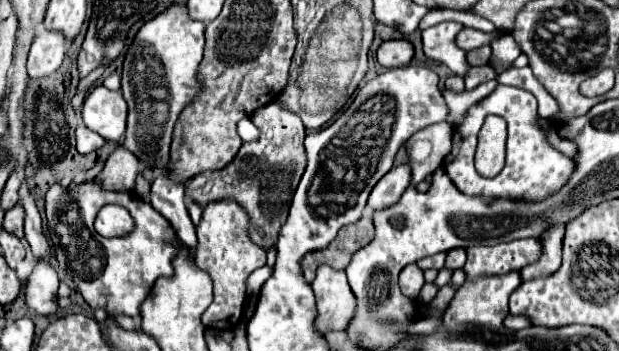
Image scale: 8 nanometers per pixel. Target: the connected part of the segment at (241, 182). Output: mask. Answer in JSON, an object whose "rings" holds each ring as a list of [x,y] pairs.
{"rings":[[[273,101],[255,111],[251,121],[261,129],[259,141],[243,143],[237,157],[223,169],[205,171],[187,181],[185,193],[193,197],[201,207],[221,197],[237,199],[251,215],[251,237],[261,247],[273,247],[281,225],[287,219],[289,203],[301,175],[305,173],[305,135],[307,129],[301,117],[283,107],[281,101]]]}

